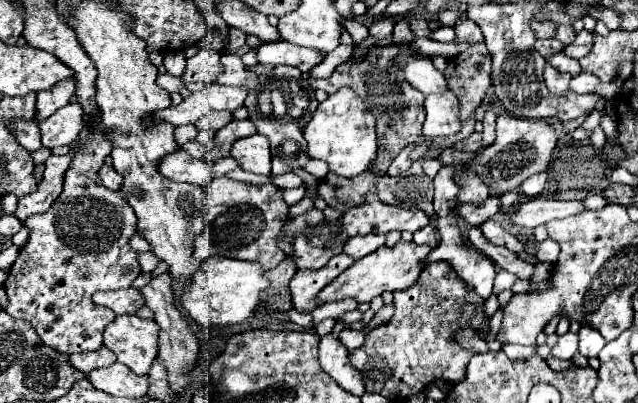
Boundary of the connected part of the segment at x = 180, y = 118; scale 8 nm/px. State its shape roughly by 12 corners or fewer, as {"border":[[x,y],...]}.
{"border":[[204,85],[156,119],[188,125],[208,111],[234,111],[248,97],[246,87]]}

